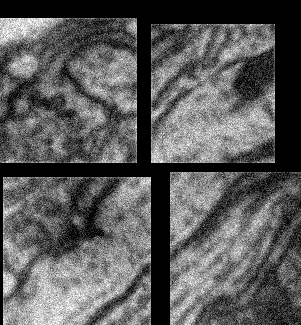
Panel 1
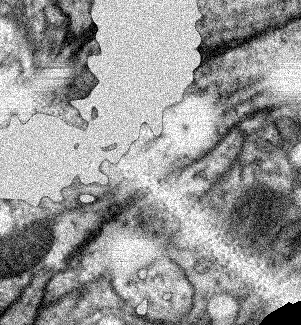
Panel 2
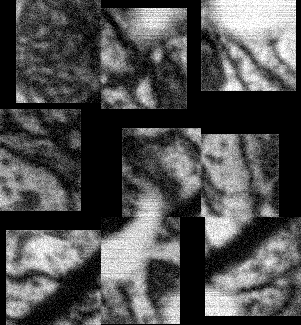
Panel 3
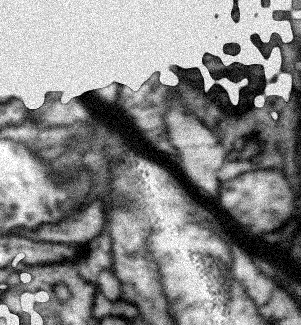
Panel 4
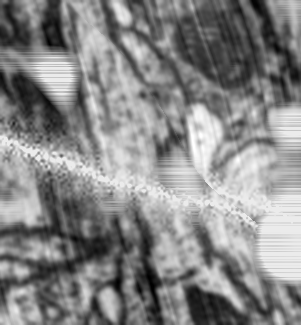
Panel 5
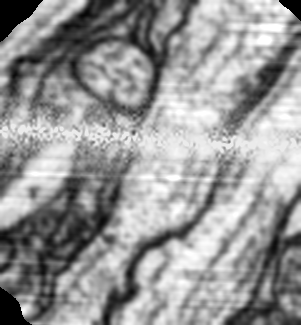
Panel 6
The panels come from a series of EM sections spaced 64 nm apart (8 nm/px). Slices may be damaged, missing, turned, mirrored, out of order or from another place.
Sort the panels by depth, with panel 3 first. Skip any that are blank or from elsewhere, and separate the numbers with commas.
3, 4, 5, 2, 1, 6

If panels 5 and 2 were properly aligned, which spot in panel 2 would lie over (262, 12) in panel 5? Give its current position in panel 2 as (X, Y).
(298, 257)

